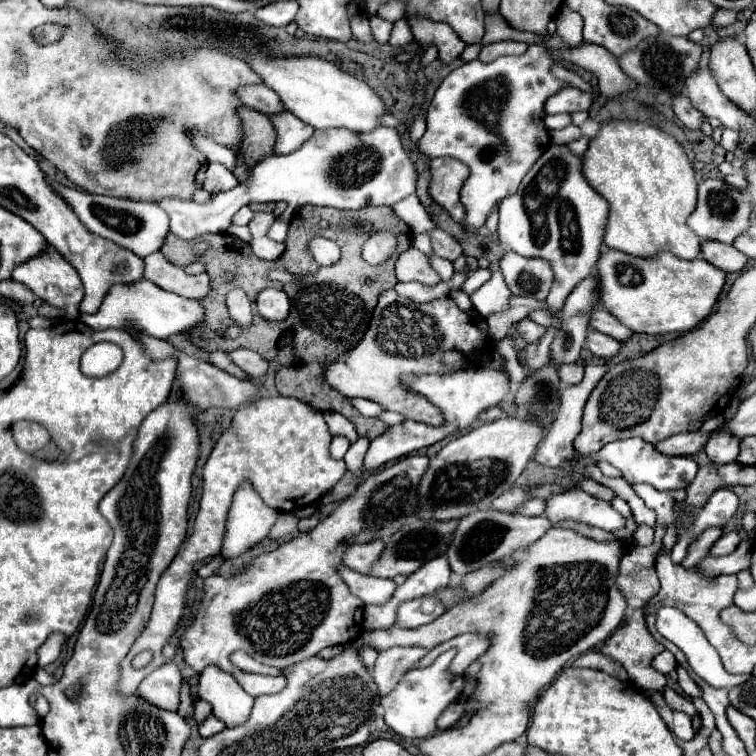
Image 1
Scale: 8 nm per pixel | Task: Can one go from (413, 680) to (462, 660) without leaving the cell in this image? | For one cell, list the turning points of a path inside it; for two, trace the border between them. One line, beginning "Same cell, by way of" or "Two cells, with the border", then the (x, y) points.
Two cells, with the border (415, 668), (427, 667), (442, 653), (456, 650), (456, 656), (452, 659), (448, 672), (452, 675), (463, 675)

